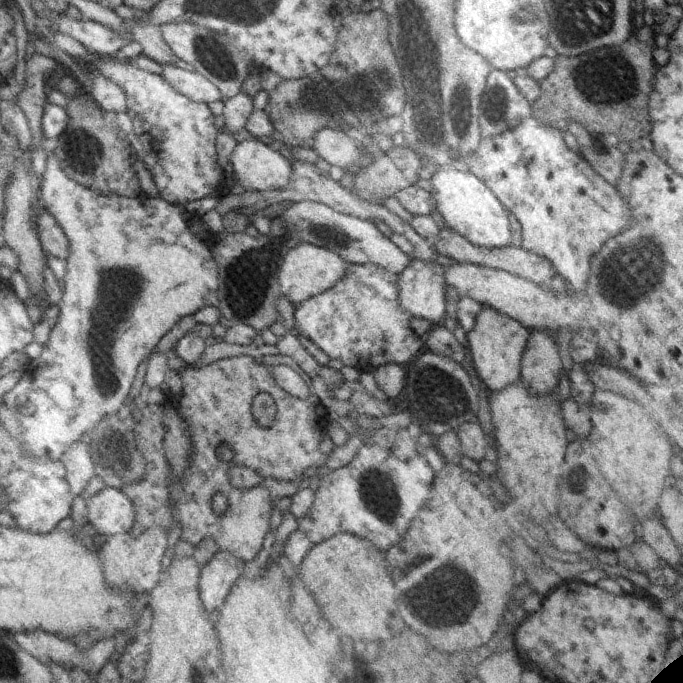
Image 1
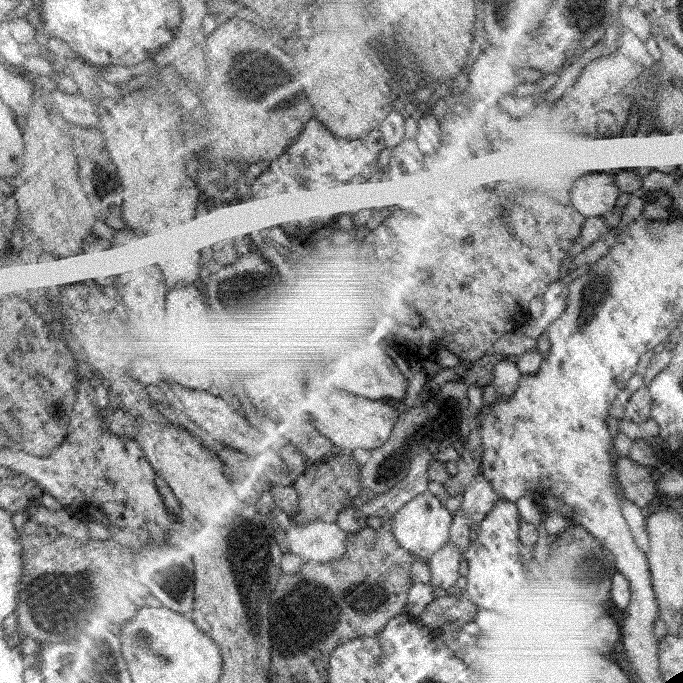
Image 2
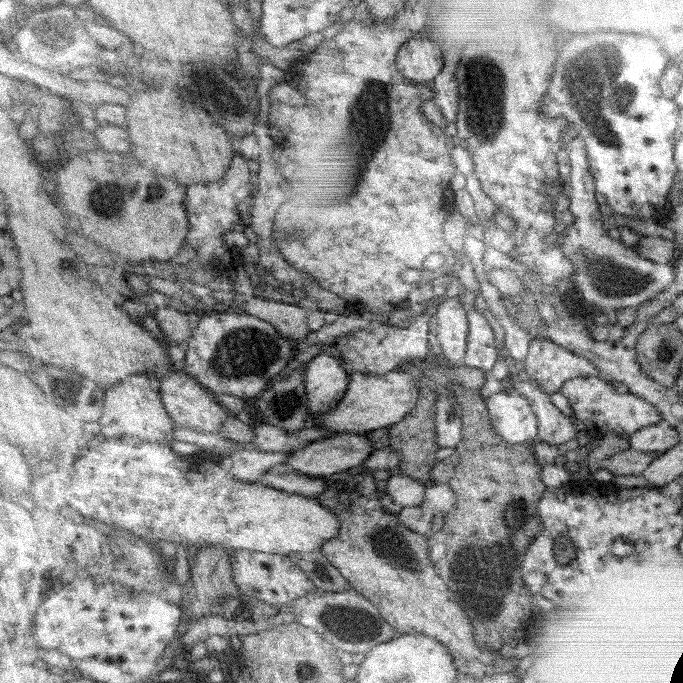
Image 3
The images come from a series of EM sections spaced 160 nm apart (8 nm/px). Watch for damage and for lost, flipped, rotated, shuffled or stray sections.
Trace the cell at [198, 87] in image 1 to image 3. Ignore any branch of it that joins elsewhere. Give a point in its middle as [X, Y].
[661, 436]

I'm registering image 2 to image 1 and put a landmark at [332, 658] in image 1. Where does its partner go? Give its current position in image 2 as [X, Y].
[361, 17]

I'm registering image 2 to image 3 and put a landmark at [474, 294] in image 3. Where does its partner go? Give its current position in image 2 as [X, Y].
[478, 402]

